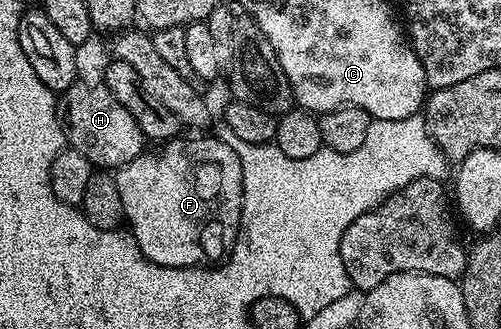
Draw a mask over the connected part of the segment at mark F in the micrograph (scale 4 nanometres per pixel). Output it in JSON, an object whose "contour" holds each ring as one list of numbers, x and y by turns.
{"contour":[[217,137,182,139,163,142,159,151,143,150,128,165,117,168,114,180,120,189,125,226,136,245,156,265,165,267,208,267,229,256,238,235,242,216,242,170,240,157]]}

